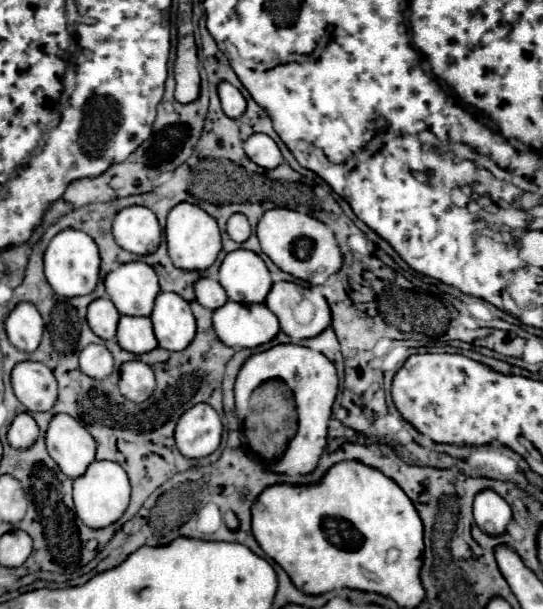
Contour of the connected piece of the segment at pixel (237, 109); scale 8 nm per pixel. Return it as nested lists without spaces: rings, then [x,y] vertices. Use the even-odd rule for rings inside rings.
[[[221,82],[221,84],[219,84],[219,98],[221,98],[223,112],[225,112],[229,118],[239,118],[239,116],[243,116],[247,104],[245,104],[243,94],[241,94],[235,86],[231,86],[229,82]]]

